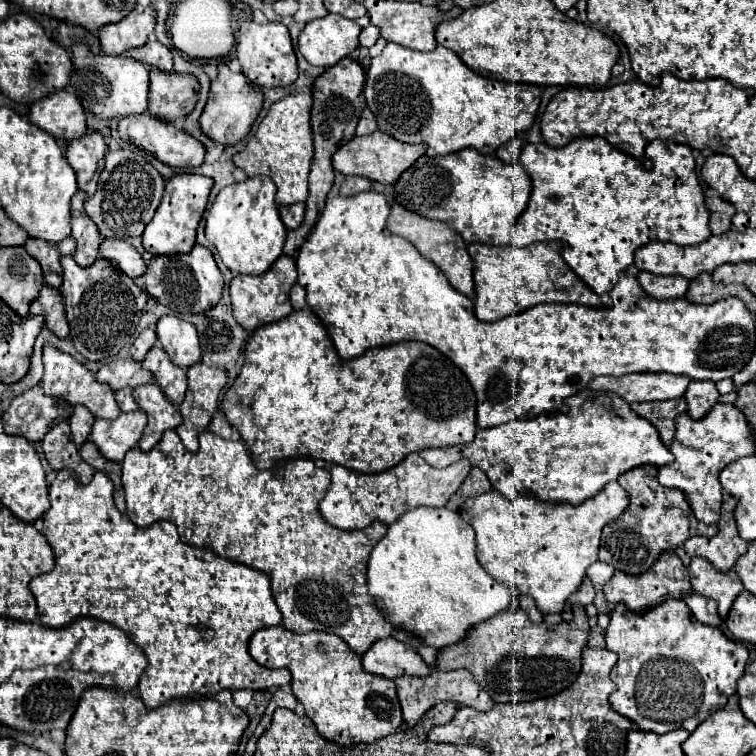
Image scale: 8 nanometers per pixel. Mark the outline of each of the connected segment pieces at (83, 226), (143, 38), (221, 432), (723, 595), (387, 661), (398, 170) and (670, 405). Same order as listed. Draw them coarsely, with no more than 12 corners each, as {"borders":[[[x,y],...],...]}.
{"borders":[[[77,190],[71,200],[73,238],[79,266],[99,256],[103,242],[95,222],[85,214],[87,194]],[[137,4],[123,20],[105,24],[105,54],[147,42],[155,28],[151,6]],[[213,418],[207,430],[231,438],[229,422]],[[703,558],[691,560],[697,594],[717,602],[727,616],[743,584],[733,568],[717,572]],[[377,640],[363,656],[371,674],[427,676],[431,668],[407,644]],[[375,130],[333,154],[333,168],[393,184],[425,144]],[[685,398],[635,402],[665,446],[675,438],[675,416],[687,410]]]}

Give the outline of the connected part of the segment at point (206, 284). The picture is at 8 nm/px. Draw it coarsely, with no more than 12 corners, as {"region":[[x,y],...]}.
{"region":[[213,254],[153,256],[135,280],[173,312],[219,302],[223,276]]}

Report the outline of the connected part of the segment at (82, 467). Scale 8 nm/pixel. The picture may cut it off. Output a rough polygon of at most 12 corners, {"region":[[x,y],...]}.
{"region":[[67,420],[43,438],[43,452],[53,470],[71,468],[83,484],[93,468],[79,456]]}

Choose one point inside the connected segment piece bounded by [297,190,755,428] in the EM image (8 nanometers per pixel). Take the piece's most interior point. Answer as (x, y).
(370, 288)

